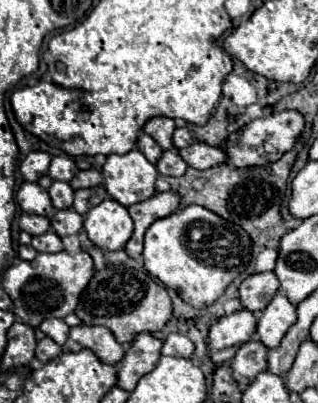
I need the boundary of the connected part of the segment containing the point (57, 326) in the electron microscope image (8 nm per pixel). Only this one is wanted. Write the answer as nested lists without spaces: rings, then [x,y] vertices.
[[[44,319],[44,321],[40,323],[40,329],[42,329],[48,337],[52,337],[58,345],[64,345],[64,343],[66,343],[68,331],[70,331],[70,327],[64,323],[64,319]]]

